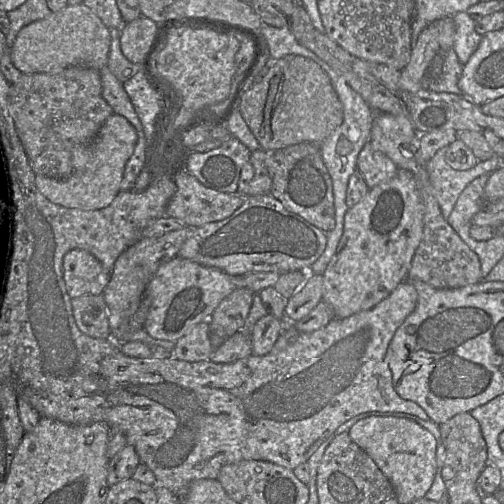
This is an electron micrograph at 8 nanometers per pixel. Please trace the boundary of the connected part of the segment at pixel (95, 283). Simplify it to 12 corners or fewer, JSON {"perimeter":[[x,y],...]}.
{"perimeter":[[82,249],[64,256],[71,299],[103,295],[110,272]]}

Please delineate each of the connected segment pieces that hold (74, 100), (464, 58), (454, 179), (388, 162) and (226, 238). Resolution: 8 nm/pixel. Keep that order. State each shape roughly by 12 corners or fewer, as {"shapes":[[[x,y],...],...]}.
{"shapes":[[[99,70],[23,74],[9,111],[35,174],[73,148],[114,113]],[[466,12],[453,16],[453,50],[464,65],[482,36]],[[440,148],[426,169],[445,219],[474,179],[502,165],[494,154],[468,170],[455,170]],[[370,141],[357,169],[370,189],[391,180],[396,164]],[[268,193],[178,256],[230,275],[311,269],[325,232]]]}

